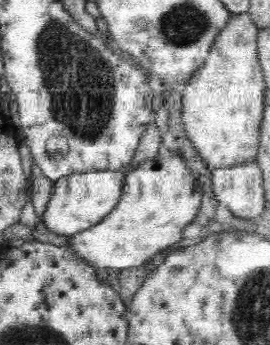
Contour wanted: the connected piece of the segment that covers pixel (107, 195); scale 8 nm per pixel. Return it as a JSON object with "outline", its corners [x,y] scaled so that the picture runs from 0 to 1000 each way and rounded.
{"outline":[[[363,493],[241,507],[200,522],[200,559],[163,606],[156,641],[193,675],[270,684],[370,646],[433,597],[463,539],[467,496]]]}

